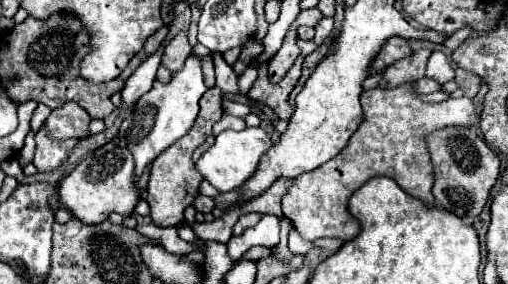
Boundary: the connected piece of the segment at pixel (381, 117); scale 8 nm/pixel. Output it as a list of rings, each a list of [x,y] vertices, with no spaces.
[[[407,82],[391,90],[375,86],[373,90],[363,92],[361,104],[365,120],[351,136],[345,150],[341,150],[341,154],[337,154],[317,170],[293,178],[293,186],[283,196],[283,216],[287,216],[297,232],[309,242],[317,238],[339,238],[345,242],[353,240],[355,234],[359,234],[361,224],[349,212],[349,196],[375,176],[397,180],[397,184],[407,194],[433,208],[435,198],[431,194],[431,188],[435,176],[425,138],[449,126],[471,128],[477,118],[477,110],[471,98],[463,96],[459,98],[459,102],[449,100],[429,104],[421,98],[421,94],[415,92],[415,82]]]

